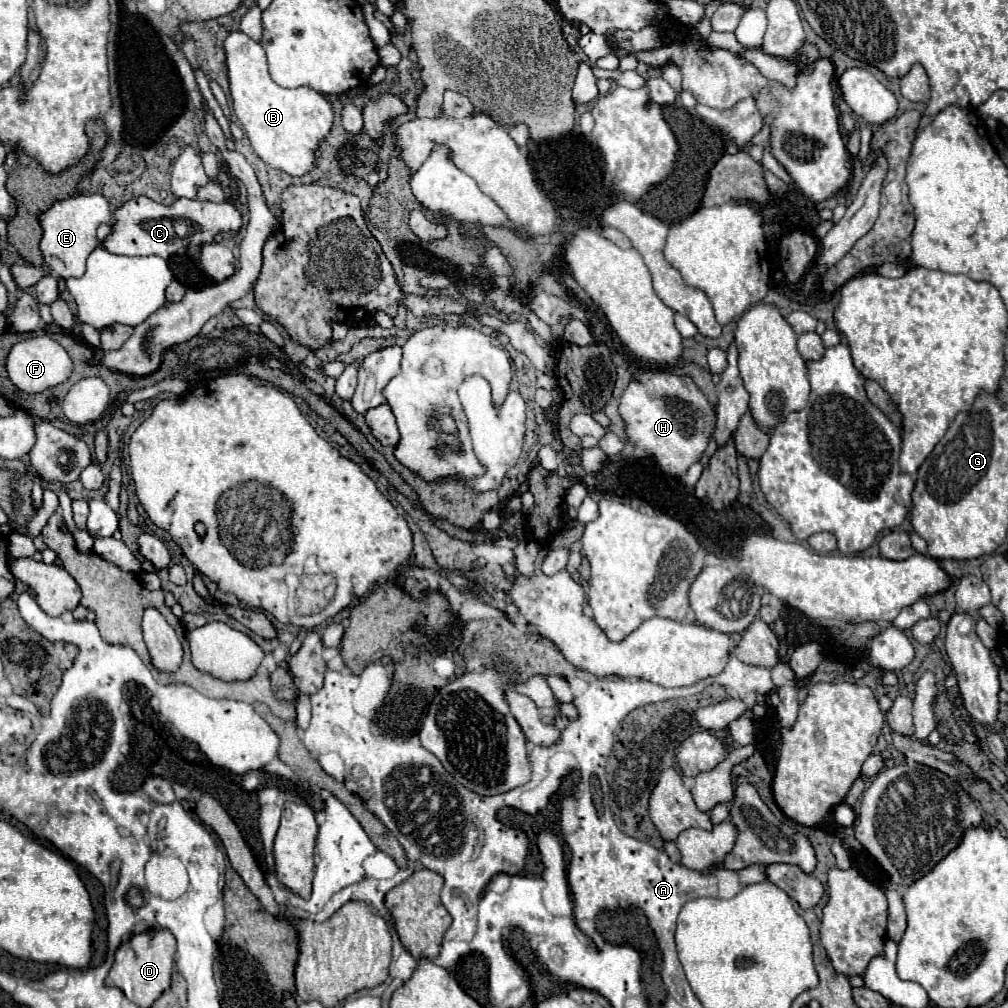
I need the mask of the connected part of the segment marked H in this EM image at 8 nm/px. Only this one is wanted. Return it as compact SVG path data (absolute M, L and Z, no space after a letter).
M664 371L634 373L624 391L624 399L620 399L618 411L624 419L630 445L648 451L662 471L674 477L686 473L688 467L702 457L716 425L716 411L696 383L688 375Z

